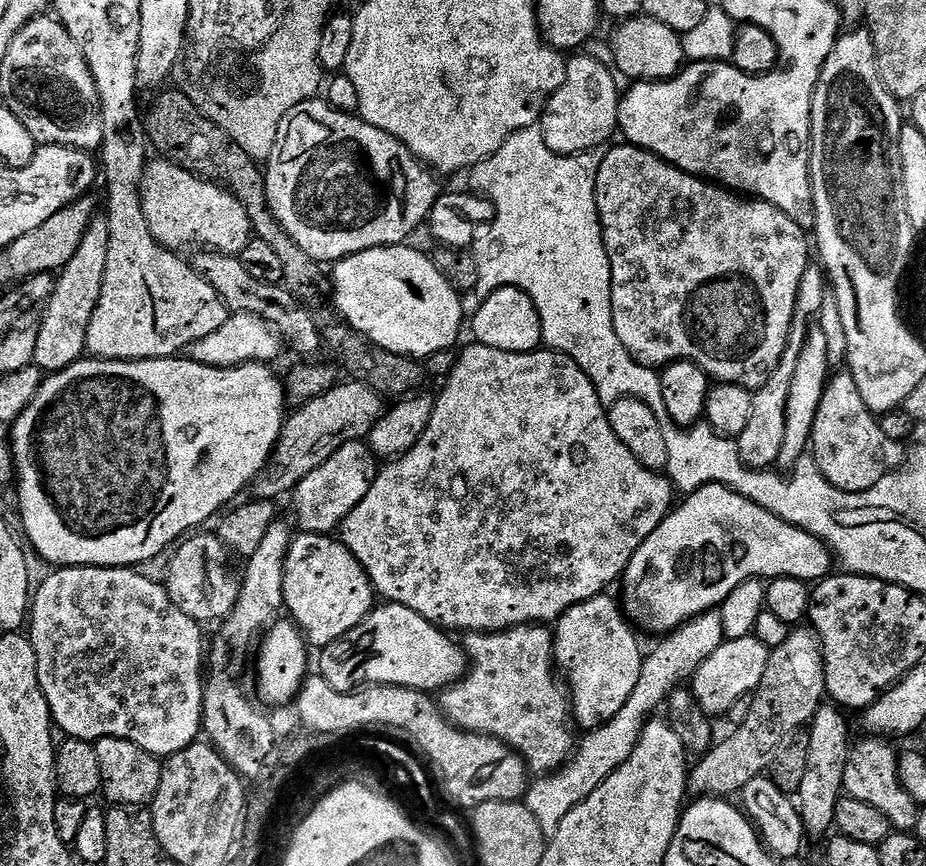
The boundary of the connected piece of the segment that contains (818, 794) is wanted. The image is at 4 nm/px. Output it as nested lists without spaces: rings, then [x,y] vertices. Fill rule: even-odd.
[[[825,702],[806,728],[810,750],[806,753],[806,774],[798,793],[798,811],[809,837],[827,837],[836,823],[836,806],[844,791],[844,771],[850,751],[848,720],[843,715],[847,716],[837,705]]]

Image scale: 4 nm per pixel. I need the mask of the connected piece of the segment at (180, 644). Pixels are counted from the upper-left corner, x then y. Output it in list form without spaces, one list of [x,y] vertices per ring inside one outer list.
[[[60,566],[43,582],[42,588],[30,600],[30,639],[36,651],[38,662],[38,682],[44,691],[52,719],[65,731],[68,738],[95,742],[102,738],[122,738],[126,742],[134,742],[134,746],[142,746],[150,755],[167,758],[186,750],[197,743],[202,736],[204,722],[204,685],[206,683],[206,636],[200,633],[201,625],[194,618],[182,614],[178,606],[170,598],[167,587],[152,582],[137,572],[135,567],[127,568],[70,568]]]

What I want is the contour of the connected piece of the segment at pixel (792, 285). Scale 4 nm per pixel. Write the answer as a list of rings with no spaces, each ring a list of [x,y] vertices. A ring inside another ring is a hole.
[[[627,142],[621,148],[609,147],[608,153],[600,160],[600,169],[596,175],[596,205],[602,238],[606,246],[606,254],[610,258],[610,274],[612,275],[612,321],[614,334],[618,334],[618,342],[626,346],[633,360],[648,368],[659,369],[673,360],[689,360],[694,362],[713,381],[721,384],[737,384],[749,390],[761,388],[772,371],[776,369],[784,350],[788,345],[788,332],[792,329],[792,317],[796,310],[796,299],[800,293],[800,283],[804,271],[810,266],[810,236],[805,229],[798,226],[782,210],[778,210],[765,200],[741,198],[715,183],[709,182],[691,172],[683,172],[660,159],[644,148],[637,148]]]

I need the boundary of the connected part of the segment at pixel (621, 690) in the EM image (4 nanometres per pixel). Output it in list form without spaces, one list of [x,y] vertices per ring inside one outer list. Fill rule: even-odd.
[[[608,594],[576,604],[555,621],[554,664],[562,673],[570,693],[571,715],[584,730],[600,728],[610,722],[610,718],[626,706],[626,698],[634,691],[645,657],[645,653],[640,652],[635,631],[637,629],[624,615],[621,605],[617,601],[615,604]]]

